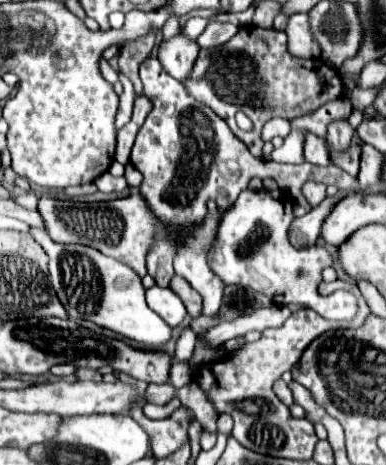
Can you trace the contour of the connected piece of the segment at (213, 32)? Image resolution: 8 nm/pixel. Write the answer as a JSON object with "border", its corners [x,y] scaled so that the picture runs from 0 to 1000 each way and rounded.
{"border":[[[541,47],[531,69],[510,82],[510,95],[521,103],[557,103],[583,95],[593,82],[614,73],[614,56],[593,47]]]}

